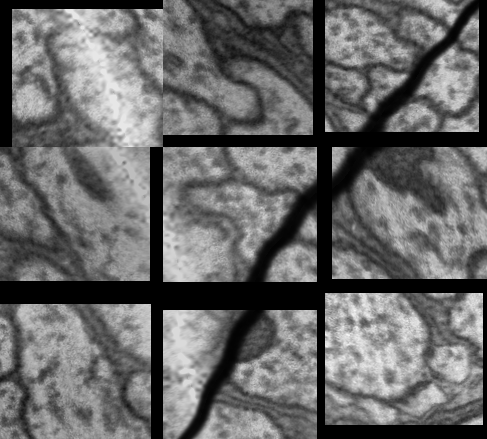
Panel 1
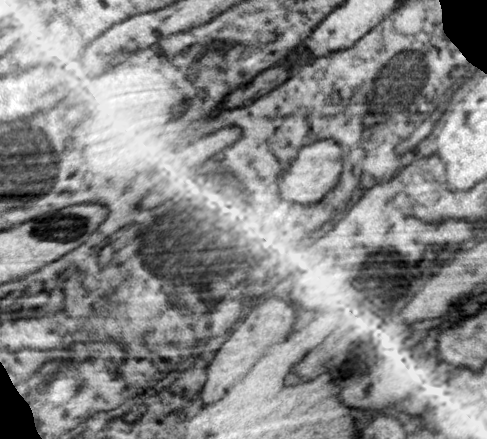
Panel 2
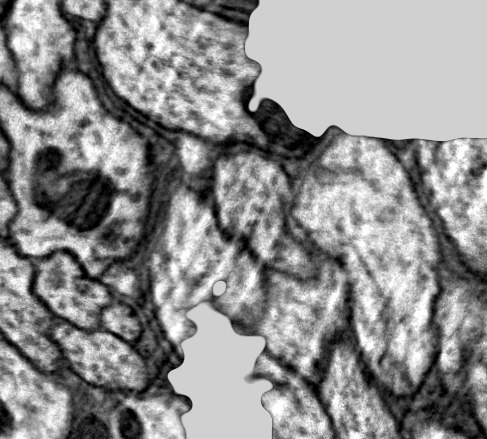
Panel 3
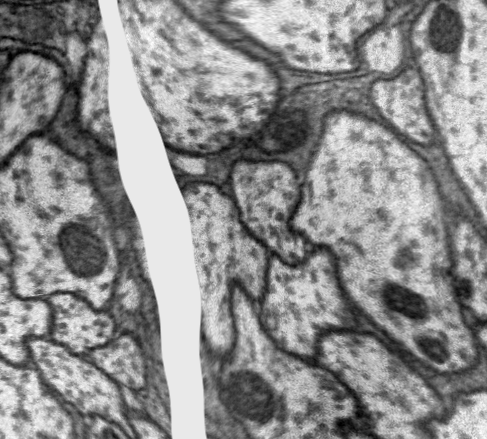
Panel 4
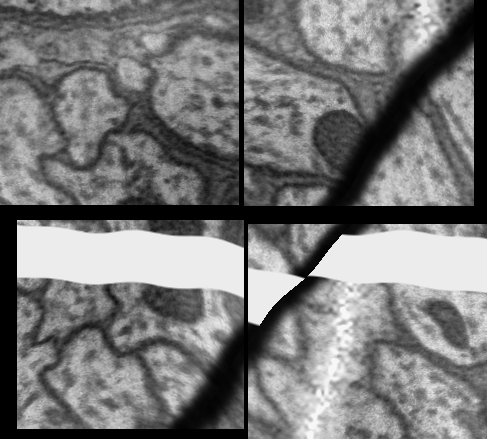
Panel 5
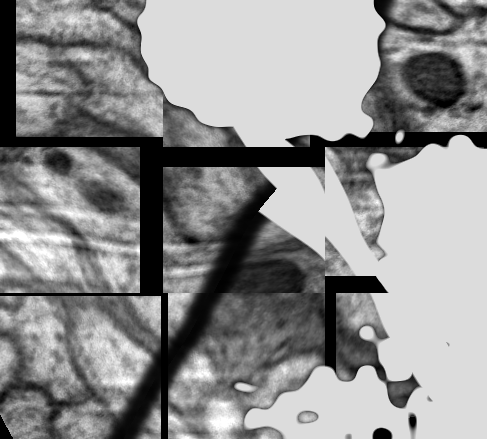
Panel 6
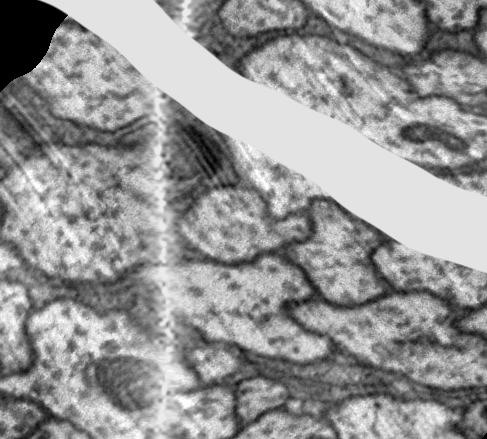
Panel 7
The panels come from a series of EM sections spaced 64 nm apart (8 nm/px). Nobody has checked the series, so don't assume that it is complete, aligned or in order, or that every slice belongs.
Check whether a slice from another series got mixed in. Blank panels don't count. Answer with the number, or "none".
2

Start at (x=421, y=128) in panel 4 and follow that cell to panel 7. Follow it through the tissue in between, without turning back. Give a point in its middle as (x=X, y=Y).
(x=257, y=4)

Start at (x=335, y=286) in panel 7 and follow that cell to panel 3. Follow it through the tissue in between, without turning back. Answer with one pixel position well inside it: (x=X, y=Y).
(x=299, y=331)

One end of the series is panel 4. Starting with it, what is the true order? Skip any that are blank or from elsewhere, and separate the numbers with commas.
4, 6, 7, 5, 1, 3

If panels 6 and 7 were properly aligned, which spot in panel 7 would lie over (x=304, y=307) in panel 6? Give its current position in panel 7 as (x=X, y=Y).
(x=143, y=147)

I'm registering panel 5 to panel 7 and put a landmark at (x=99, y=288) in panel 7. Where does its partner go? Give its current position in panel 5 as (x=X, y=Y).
(x=186, y=145)

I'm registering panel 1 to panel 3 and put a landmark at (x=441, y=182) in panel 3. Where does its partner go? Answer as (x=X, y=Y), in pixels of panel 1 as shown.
(x=81, y=350)

